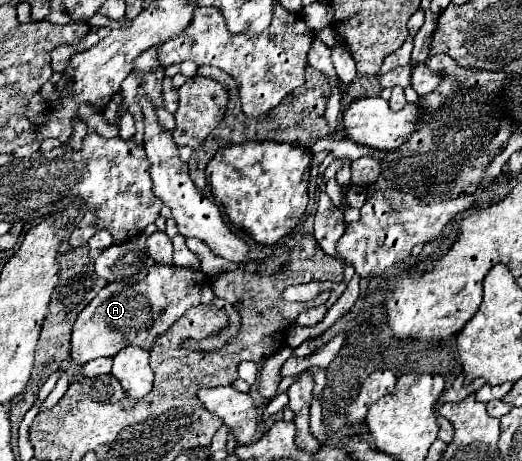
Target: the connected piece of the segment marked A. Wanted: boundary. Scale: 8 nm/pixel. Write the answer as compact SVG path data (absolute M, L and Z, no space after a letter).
M153 264L145 278L135 282L135 284L121 284L113 282L107 284L99 294L79 312L75 324L73 324L73 334L71 334L71 354L77 364L91 362L99 356L115 356L121 348L125 346L139 346L143 350L149 350L155 342L155 338L165 332L175 318L183 314L183 308L191 308L197 304L211 304L219 306L229 314L229 326L221 330L221 334L215 334L213 338L207 338L207 348L219 348L229 338L233 338L239 330L239 316L237 310L225 302L219 300L213 290L211 290L211 280L205 272L201 270L191 270L191 268L181 268L181 266L163 266L163 264Z

